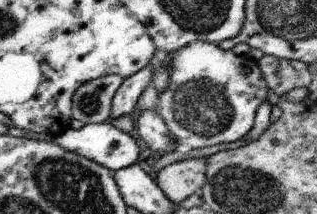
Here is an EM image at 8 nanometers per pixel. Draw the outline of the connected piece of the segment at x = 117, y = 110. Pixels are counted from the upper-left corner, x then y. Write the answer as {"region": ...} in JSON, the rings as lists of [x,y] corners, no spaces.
{"region":[[[146,65],[132,76],[122,79],[122,84],[112,97],[108,121],[130,114],[136,108],[140,93],[152,80],[152,70],[152,66]]]}

